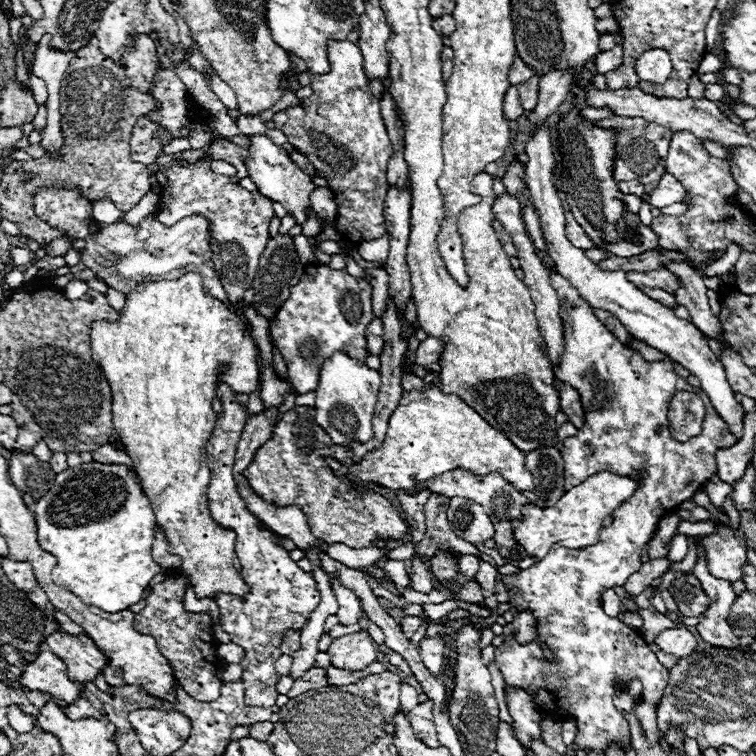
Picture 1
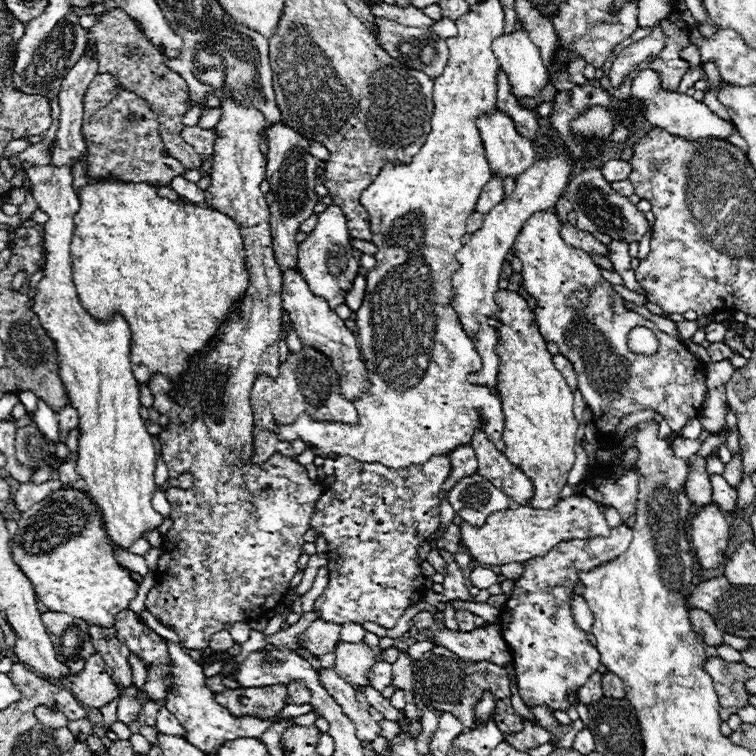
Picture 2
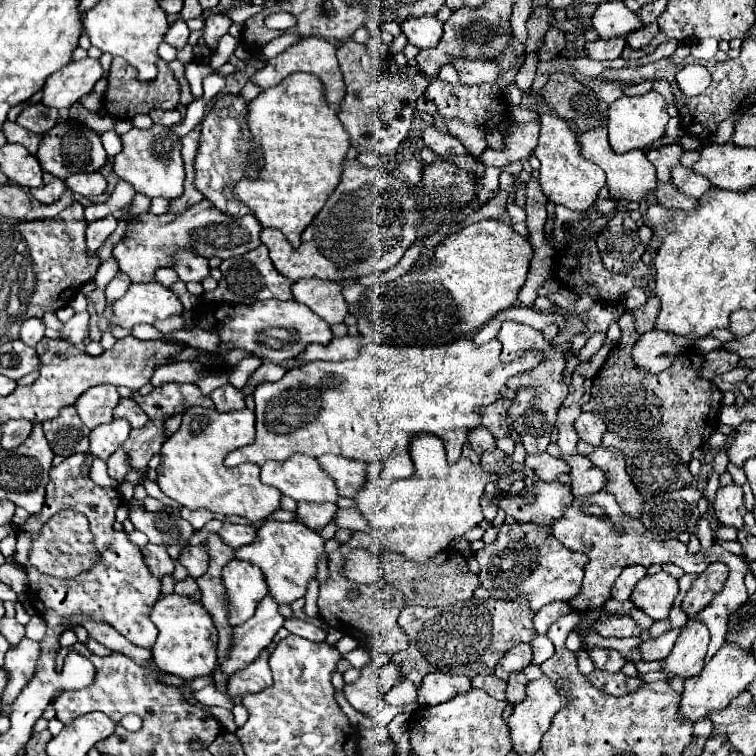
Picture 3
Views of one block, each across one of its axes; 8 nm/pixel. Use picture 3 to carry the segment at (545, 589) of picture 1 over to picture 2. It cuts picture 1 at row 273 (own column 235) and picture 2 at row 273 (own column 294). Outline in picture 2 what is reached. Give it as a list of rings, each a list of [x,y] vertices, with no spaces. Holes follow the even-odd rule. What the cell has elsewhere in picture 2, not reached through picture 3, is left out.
[[[536,212],[524,222],[520,236],[514,240],[514,254],[524,264],[522,286],[538,300],[538,308],[534,310],[536,326],[544,340],[554,342],[574,364],[578,390],[592,410],[592,422],[602,436],[608,438],[626,414],[644,408],[654,408],[662,414],[672,432],[680,432],[688,420],[700,416],[706,396],[702,364],[674,336],[624,308],[622,298],[600,276],[600,268],[592,262],[590,254],[568,246],[560,238],[560,220],[554,212]],[[634,326],[646,326],[656,334],[656,354],[644,356],[628,348],[626,338]]]

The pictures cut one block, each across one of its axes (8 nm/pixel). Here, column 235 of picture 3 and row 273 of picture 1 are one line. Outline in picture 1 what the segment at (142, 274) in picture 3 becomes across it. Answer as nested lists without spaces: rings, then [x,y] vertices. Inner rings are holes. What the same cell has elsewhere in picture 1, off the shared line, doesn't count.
[[[210,162],[190,164],[190,166],[172,166],[164,170],[168,182],[160,188],[160,204],[158,204],[158,220],[162,224],[176,224],[190,214],[204,214],[212,220],[212,260],[216,274],[220,276],[224,290],[230,300],[240,300],[244,290],[250,288],[260,256],[268,244],[268,226],[274,218],[272,202],[258,192],[250,192],[238,184],[234,184],[228,176],[214,174],[210,170]]]

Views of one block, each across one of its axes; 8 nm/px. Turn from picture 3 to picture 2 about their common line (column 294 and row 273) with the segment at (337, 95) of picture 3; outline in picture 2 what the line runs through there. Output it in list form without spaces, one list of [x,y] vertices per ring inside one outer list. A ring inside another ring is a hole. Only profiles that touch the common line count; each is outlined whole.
[[[22,162],[22,168],[32,184],[32,196],[40,204],[40,210],[48,214],[48,222],[44,224],[44,278],[38,284],[32,310],[56,344],[60,378],[70,402],[80,414],[76,470],[86,482],[88,494],[102,510],[108,538],[122,550],[128,550],[144,532],[154,530],[164,520],[152,508],[152,496],[156,492],[156,448],[140,418],[138,382],[130,368],[132,332],[120,314],[114,314],[108,322],[90,316],[82,308],[72,282],[70,242],[76,226],[74,216],[80,208],[78,194],[72,186],[72,166],[34,166]]]

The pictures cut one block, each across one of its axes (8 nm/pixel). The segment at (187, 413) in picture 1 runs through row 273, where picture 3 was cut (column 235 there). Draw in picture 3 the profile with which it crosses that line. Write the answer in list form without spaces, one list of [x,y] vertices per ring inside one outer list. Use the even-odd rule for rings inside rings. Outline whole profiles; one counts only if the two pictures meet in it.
[[[304,72],[290,74],[278,86],[262,90],[248,104],[248,124],[254,134],[254,144],[262,146],[264,168],[260,170],[256,180],[242,178],[236,184],[234,194],[238,196],[238,200],[242,200],[246,206],[252,208],[254,216],[260,220],[262,226],[280,230],[290,240],[290,244],[298,248],[300,234],[322,210],[326,200],[336,190],[338,180],[342,178],[342,162],[350,148],[350,134],[346,132],[346,128],[342,128],[342,122],[338,120],[338,110],[334,110],[328,104],[322,80]]]

